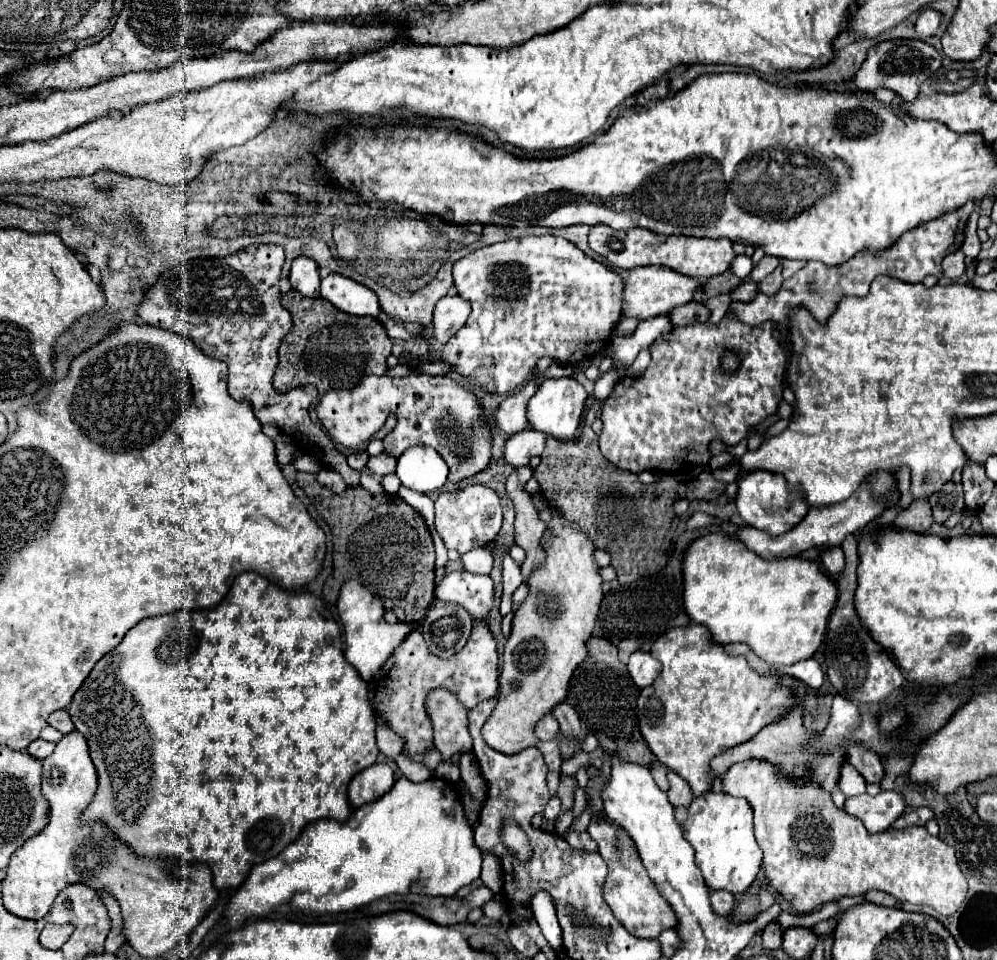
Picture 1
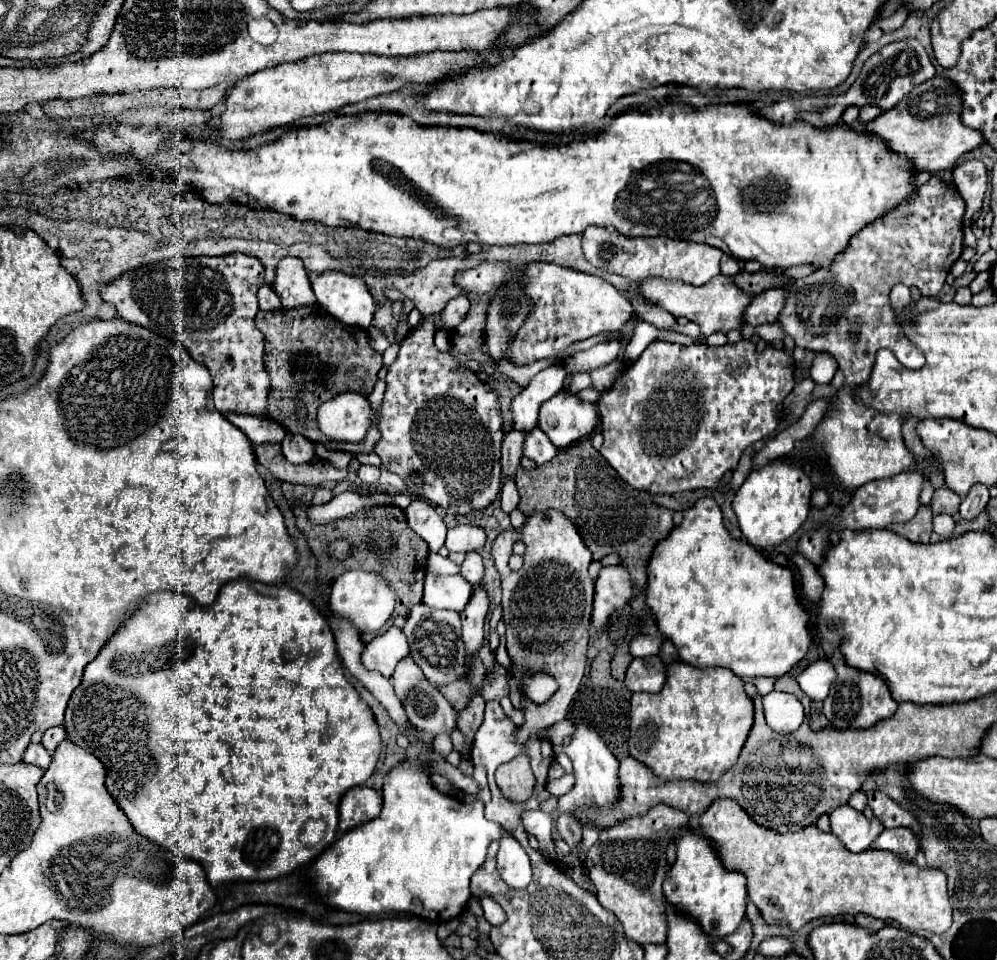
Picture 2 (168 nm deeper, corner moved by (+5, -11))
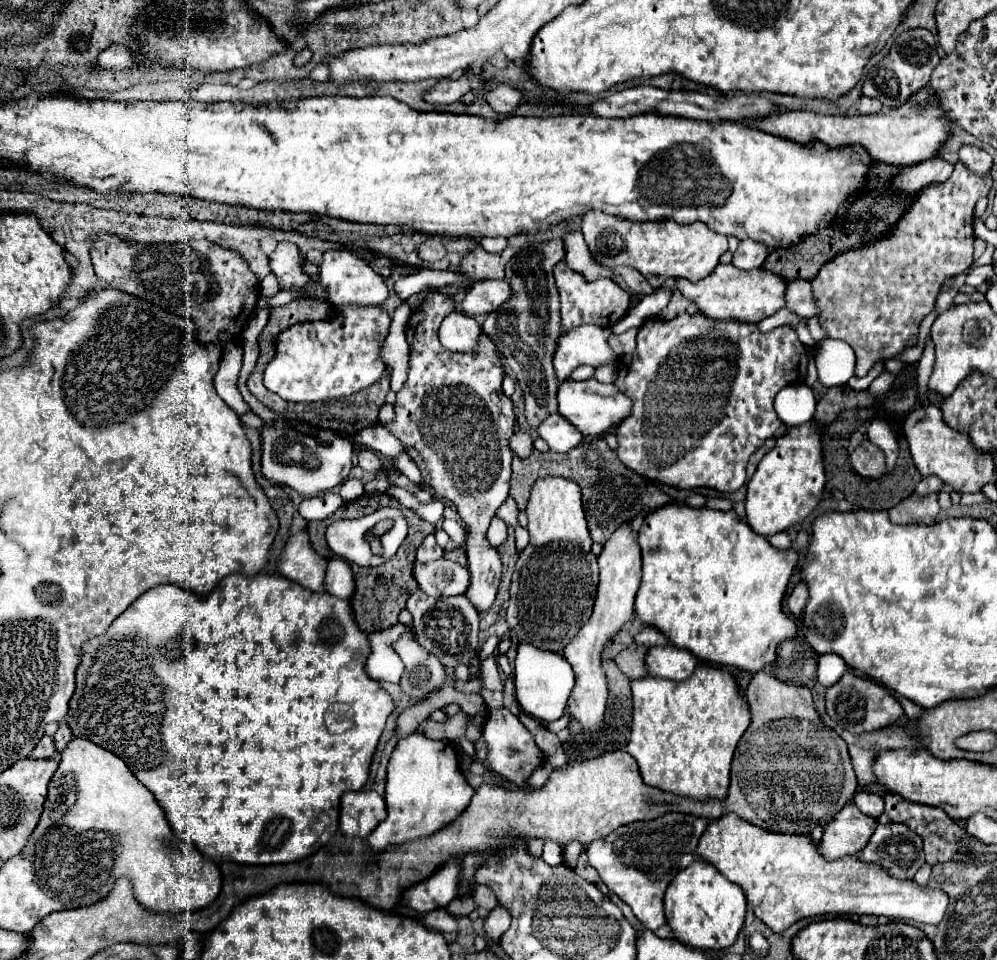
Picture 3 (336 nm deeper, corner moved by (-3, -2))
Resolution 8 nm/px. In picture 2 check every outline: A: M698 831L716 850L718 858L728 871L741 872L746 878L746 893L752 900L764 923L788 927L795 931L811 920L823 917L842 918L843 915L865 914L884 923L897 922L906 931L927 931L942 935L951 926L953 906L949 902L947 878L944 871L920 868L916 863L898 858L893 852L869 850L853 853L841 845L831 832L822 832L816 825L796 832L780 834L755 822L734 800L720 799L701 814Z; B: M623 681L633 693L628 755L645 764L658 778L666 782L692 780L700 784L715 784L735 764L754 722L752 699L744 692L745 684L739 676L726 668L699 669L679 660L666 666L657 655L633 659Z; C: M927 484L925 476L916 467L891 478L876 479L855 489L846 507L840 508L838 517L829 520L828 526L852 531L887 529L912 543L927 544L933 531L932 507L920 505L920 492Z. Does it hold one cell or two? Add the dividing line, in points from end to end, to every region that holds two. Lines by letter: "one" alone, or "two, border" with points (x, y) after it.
A: one
B: two, border (667, 666), (665, 681), (657, 692), (633, 693)
C: two, border (920, 505), (910, 519), (895, 522), (887, 529)

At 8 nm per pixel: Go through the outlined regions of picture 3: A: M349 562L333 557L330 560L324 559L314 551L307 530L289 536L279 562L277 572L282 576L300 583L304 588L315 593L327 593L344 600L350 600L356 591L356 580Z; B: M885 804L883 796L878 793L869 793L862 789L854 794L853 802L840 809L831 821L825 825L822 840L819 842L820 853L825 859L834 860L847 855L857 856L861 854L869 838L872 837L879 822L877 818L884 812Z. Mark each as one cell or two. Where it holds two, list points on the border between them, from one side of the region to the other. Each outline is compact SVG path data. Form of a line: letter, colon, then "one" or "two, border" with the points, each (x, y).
A: two, border (329, 560), (326, 568), (327, 591)
B: two, border (853, 801), (863, 812), (876, 818)

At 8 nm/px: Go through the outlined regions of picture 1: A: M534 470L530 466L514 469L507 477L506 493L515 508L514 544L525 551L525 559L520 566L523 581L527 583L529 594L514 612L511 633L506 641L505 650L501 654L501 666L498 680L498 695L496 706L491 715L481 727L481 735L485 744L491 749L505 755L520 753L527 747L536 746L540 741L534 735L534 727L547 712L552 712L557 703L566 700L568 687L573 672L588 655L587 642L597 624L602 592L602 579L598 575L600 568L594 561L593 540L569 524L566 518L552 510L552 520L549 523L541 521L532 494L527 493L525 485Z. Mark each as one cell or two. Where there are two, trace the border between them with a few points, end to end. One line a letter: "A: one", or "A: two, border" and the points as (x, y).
A: two, border (549, 523), (540, 539), (545, 560), (528, 577), (527, 582)

